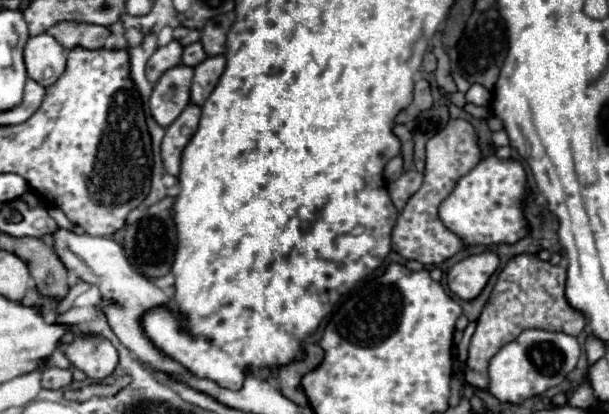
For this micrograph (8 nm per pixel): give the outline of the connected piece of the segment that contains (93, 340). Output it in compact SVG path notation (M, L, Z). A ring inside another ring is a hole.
M80 334L74 342L64 346L64 356L92 380L110 376L118 364L116 348L98 334Z

